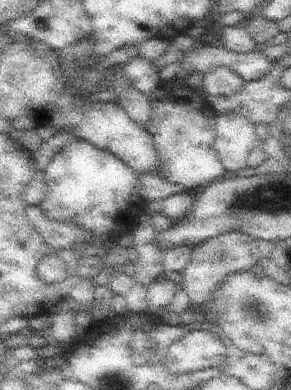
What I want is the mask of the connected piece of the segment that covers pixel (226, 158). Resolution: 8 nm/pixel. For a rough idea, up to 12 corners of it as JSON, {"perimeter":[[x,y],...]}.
{"perimeter":[[216,115],[214,149],[230,175],[259,147],[255,125]]}

